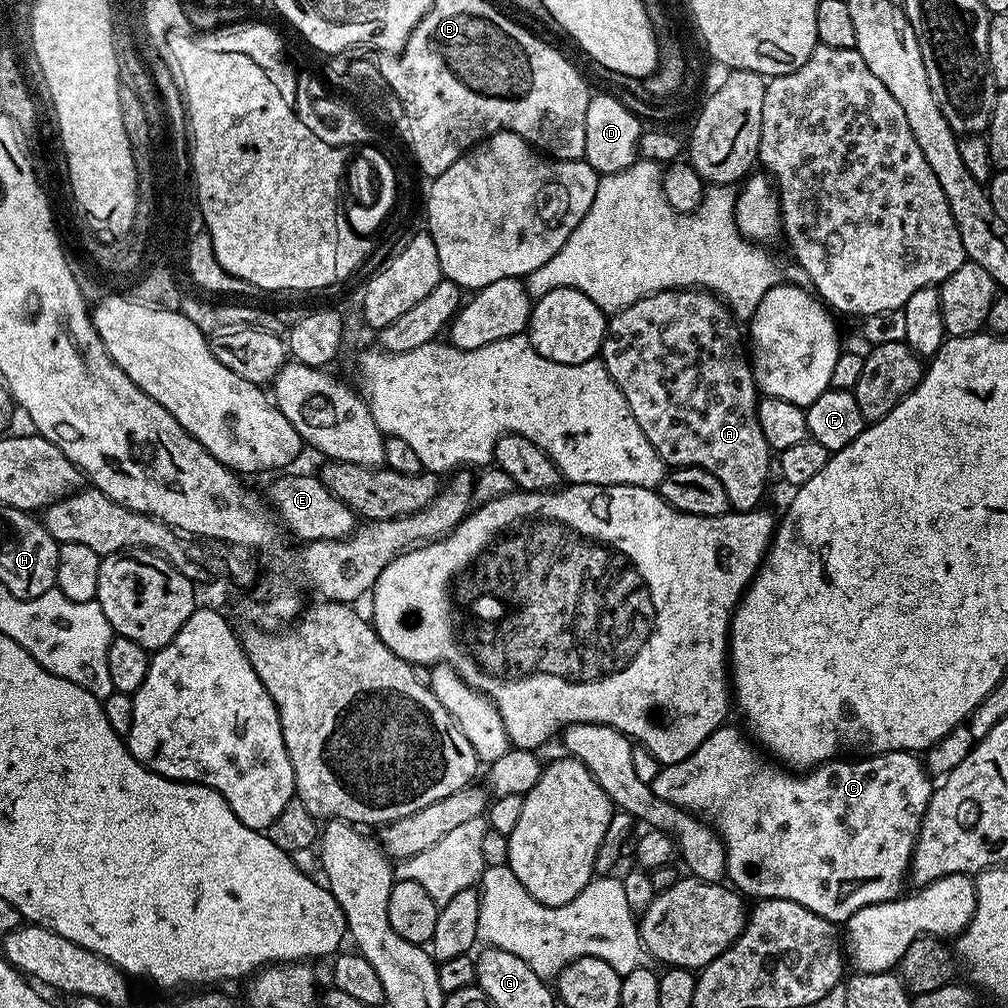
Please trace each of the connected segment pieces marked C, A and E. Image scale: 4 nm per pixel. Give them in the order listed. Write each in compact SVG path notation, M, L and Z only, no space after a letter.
M732 722L716 728L710 734L710 738L706 738L706 742L702 742L702 746L698 746L698 750L690 754L690 758L677 764L663 765L650 785L650 791L656 795L653 797L657 801L672 804L700 818L708 818L708 815L712 815L716 819L714 828L724 842L724 871L727 879L732 879L729 880L731 887L748 898L756 896L755 898L760 900L798 902L798 906L806 906L806 910L814 910L814 914L832 921L837 926L843 925L852 914L856 914L863 907L874 906L875 903L884 903L899 897L902 892L900 883L909 875L912 851L920 833L920 823L934 791L933 777L922 763L921 757L910 752L878 752L860 758L864 760L844 760L845 758L827 760L824 764L817 764L815 768L807 769L803 774L793 774L777 766L771 759L765 758L761 749L743 731L741 732L732 725Z
M671 288L665 292L655 292L642 298L638 302L634 302L634 306L626 306L626 310L615 313L609 319L608 329L604 335L602 363L610 374L610 378L614 378L618 390L622 390L638 426L642 426L642 434L646 434L646 438L655 446L656 452L664 459L665 465L672 468L704 468L710 474L714 474L714 478L718 478L718 482L722 482L722 486L726 486L729 505L735 511L751 512L759 505L756 503L764 496L764 483L768 480L770 449L762 434L762 426L758 426L758 414L756 413L758 389L745 341L744 344L740 341L740 332L742 336L742 328L736 317L732 315L727 304L715 292L702 288Z
M280 474L276 481L268 488L268 496L266 492L266 500L270 505L273 513L300 539L300 542L309 540L341 540L352 535L358 527L358 517L355 512L350 510L350 506L346 506L328 487L322 483L319 475L312 476L284 476L288 474Z

